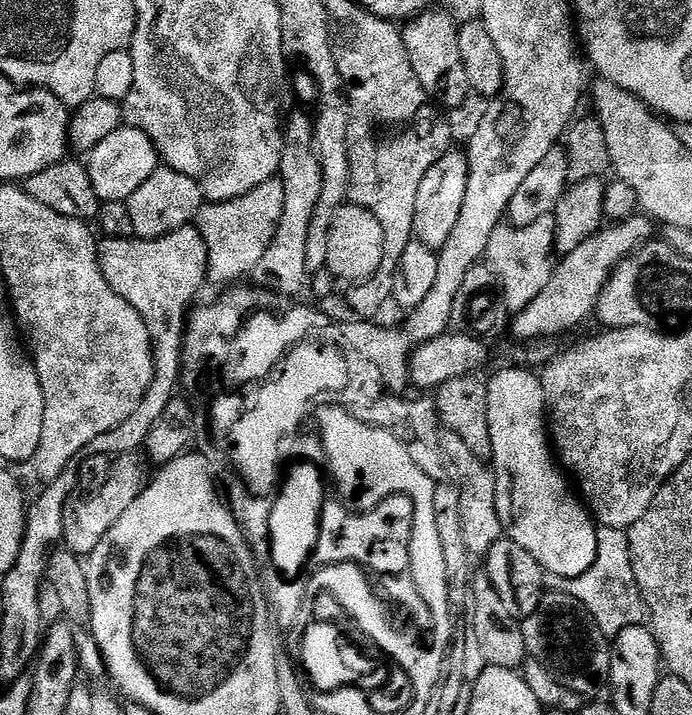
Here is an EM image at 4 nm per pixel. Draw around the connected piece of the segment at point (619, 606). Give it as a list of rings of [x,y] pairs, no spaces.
[[[597,527],[598,554],[594,558],[594,566],[586,570],[578,578],[560,580],[559,591],[570,594],[586,611],[592,615],[592,621],[604,631],[605,636],[614,638],[622,630],[635,624],[644,624],[646,609],[644,599],[638,590],[638,582],[634,578],[634,566],[630,562],[630,546],[628,533],[622,528]]]

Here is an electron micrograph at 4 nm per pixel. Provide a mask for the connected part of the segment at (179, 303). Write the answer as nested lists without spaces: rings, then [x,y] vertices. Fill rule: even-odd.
[[[195,226],[179,228],[157,240],[104,238],[99,241],[98,251],[102,274],[106,282],[110,282],[110,290],[126,298],[126,302],[138,310],[142,322],[146,322],[154,358],[154,378],[150,382],[150,390],[146,390],[142,406],[138,406],[138,410],[134,410],[134,414],[130,414],[122,426],[114,426],[114,430],[106,430],[106,434],[90,442],[87,450],[89,457],[111,457],[113,454],[121,456],[127,452],[139,453],[154,422],[162,418],[162,410],[166,410],[166,406],[170,406],[172,399],[177,396],[182,384],[184,330],[197,303],[196,295],[208,279],[209,262],[208,247],[199,228]]]

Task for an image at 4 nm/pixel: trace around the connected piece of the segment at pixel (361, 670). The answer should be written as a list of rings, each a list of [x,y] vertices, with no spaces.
[[[312,624],[304,628],[302,638],[303,671],[308,672],[311,687],[317,692],[336,692],[340,688],[363,688],[369,694],[375,694],[384,683],[390,680],[388,668],[378,662],[371,647],[363,648],[355,644],[348,636],[340,633],[336,624]]]

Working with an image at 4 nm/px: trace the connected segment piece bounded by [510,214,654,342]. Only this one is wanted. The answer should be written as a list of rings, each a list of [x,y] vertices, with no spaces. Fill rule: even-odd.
[[[635,214],[628,220],[601,227],[599,232],[582,242],[582,246],[565,253],[555,265],[546,290],[542,290],[542,294],[538,294],[530,306],[515,313],[510,324],[510,336],[520,340],[516,342],[548,342],[553,339],[551,336],[560,336],[578,327],[587,316],[591,317],[595,313],[598,298],[613,270],[641,244],[653,239],[652,227],[654,221],[651,216]]]

